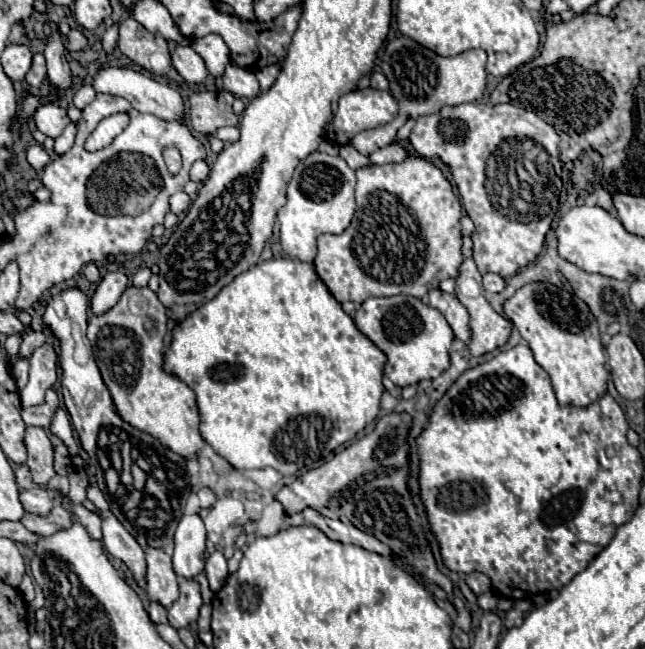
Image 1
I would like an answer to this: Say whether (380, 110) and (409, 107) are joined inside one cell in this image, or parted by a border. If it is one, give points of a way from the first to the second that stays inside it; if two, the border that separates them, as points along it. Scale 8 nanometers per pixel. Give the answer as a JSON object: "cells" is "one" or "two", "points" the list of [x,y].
{"cells":"two","points":[[349,143],[358,133],[387,125],[395,119],[399,107],[389,90]]}

